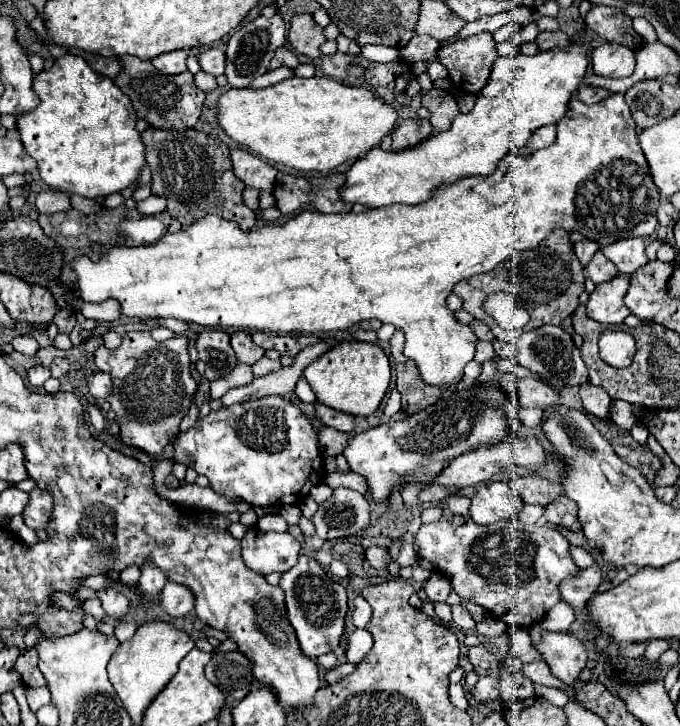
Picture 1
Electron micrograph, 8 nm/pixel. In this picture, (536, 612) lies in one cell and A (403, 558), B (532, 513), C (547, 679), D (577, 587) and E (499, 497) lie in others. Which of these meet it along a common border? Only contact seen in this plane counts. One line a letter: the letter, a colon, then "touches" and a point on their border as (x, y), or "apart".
A: touches (413, 548)
B: touches (526, 523)
C: apart
D: touches (566, 579)
E: touches (490, 523)

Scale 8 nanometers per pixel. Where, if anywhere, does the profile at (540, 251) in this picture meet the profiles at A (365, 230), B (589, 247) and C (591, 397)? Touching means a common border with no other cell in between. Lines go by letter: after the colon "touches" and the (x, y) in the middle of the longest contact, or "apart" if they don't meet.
A: touches (509, 257)
B: touches (577, 257)
C: apart

